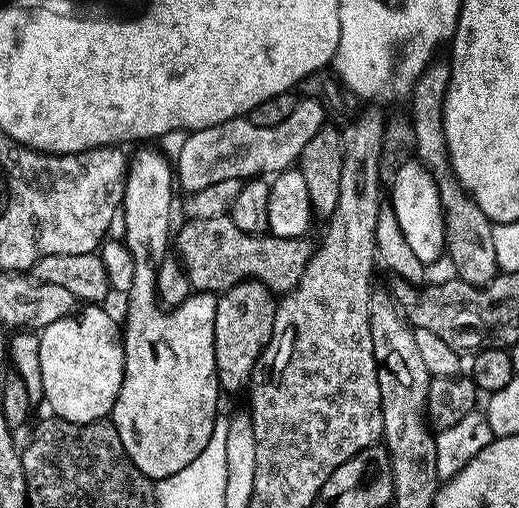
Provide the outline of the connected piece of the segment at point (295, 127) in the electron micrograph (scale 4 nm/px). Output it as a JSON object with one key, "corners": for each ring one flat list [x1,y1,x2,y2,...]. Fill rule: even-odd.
{"corners":[[308,98,298,99,295,110,288,116,287,122,279,122,279,126,251,126,247,118,228,120,219,126,199,128,196,132,186,135,183,150,175,159,175,180,178,185,186,188,186,193,192,194,211,186,215,182,227,182,228,180,246,181,250,178,261,178,266,174,276,174,294,167,300,161,303,146,319,134,319,130,326,127,327,109,324,104]]}

